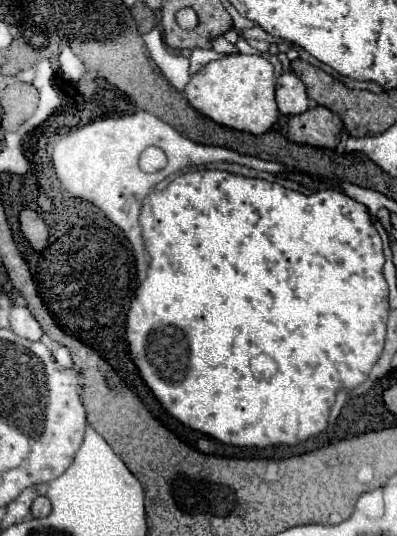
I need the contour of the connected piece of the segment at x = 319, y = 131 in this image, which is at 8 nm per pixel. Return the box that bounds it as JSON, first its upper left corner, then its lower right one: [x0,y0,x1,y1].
[286,106,342,148]

